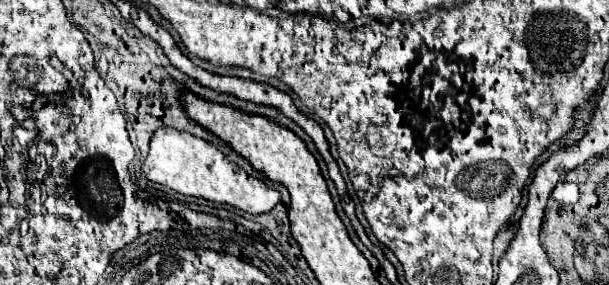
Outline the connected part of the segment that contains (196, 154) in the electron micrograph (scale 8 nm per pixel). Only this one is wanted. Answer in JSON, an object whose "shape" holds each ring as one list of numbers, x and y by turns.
{"shape":[[157,128,157,132,153,132,149,142,149,154,141,166,141,174,147,180,163,184,179,194,231,204,249,214,269,212,281,198,279,192,269,190,259,178,229,162,227,156,209,142,173,128]]}

